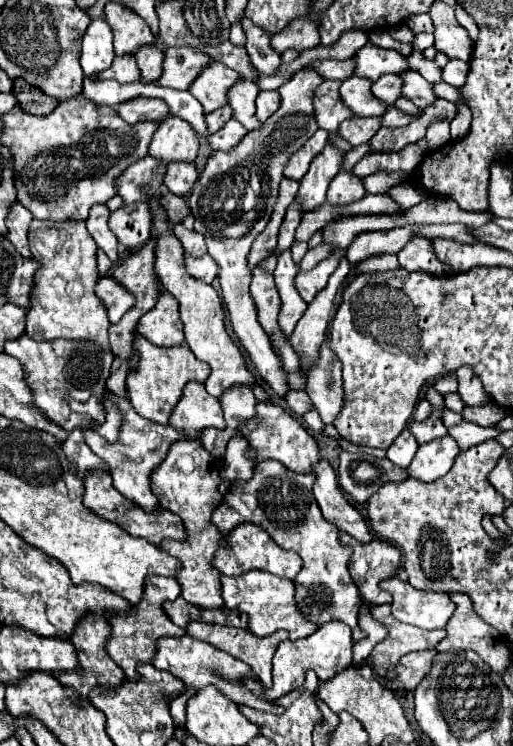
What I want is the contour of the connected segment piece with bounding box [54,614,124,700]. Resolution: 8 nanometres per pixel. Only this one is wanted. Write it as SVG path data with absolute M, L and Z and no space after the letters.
M90 614L90 618L82 618L82 622L78 622L78 630L74 630L74 638L70 638L74 642L80 666L74 672L62 672L62 674L54 674L56 680L62 686L74 688L84 700L88 700L88 692L96 686L104 686L104 688L118 688L124 682L124 672L122 668L108 656L106 652L106 642L110 638L110 626L106 622L106 618L94 618L94 614Z

